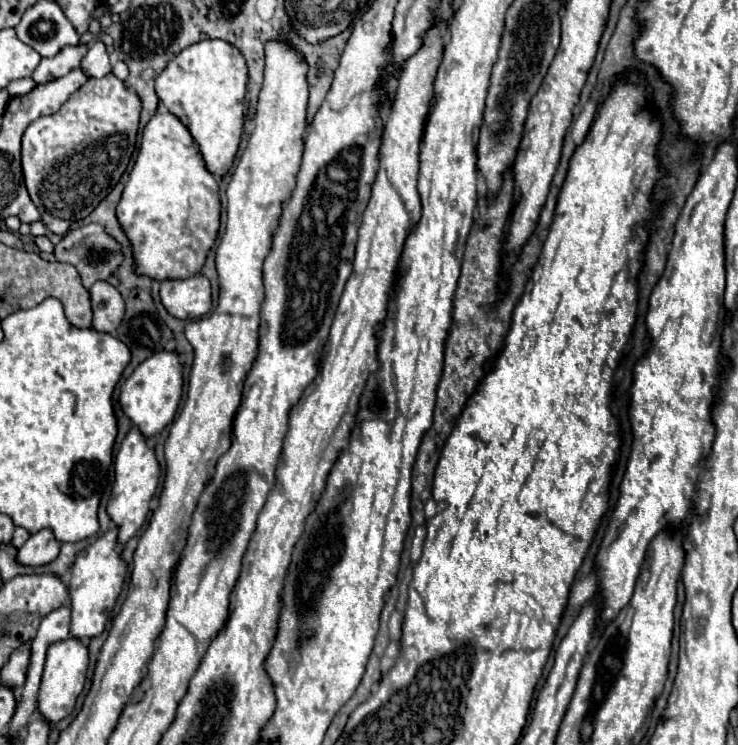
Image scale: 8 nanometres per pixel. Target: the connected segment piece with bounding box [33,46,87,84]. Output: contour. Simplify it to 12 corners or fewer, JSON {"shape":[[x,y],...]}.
{"shape":[[84,46],[61,48],[41,60],[33,72],[37,84],[69,74],[81,66]]}

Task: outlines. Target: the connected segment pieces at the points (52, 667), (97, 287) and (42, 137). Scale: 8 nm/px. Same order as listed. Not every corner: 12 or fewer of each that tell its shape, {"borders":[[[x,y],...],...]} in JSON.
{"borders":[[[81,640],[49,646],[37,710],[49,724],[73,712],[89,654]],[[95,282],[93,328],[115,334],[125,314],[119,290]],[[89,78],[23,134],[23,178],[63,236],[119,182],[141,102]]]}

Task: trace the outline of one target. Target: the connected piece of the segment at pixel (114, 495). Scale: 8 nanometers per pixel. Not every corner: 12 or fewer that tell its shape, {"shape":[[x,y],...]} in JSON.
{"shape":[[135,428],[115,456],[107,514],[119,546],[143,526],[159,484]]}

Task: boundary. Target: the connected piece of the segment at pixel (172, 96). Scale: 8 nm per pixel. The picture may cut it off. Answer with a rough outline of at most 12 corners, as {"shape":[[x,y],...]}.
{"shape":[[223,40],[181,50],[155,92],[207,170],[233,166],[247,64]]}

